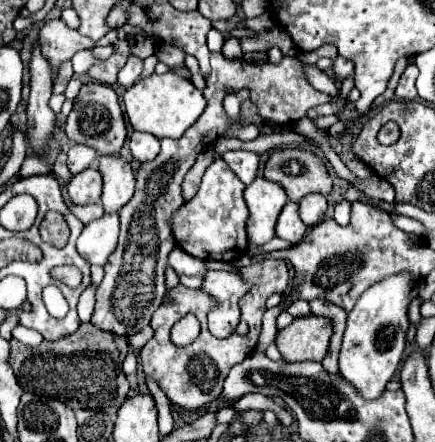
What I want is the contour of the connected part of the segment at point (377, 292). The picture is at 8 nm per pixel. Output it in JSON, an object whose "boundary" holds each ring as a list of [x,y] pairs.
{"boundary":[[[396,273],[384,279],[384,283],[368,287],[368,291],[356,301],[356,307],[348,313],[340,349],[340,375],[350,381],[362,397],[376,399],[392,379],[402,359],[406,331],[410,327],[408,305],[416,295],[418,281],[412,279],[412,273]]]}

